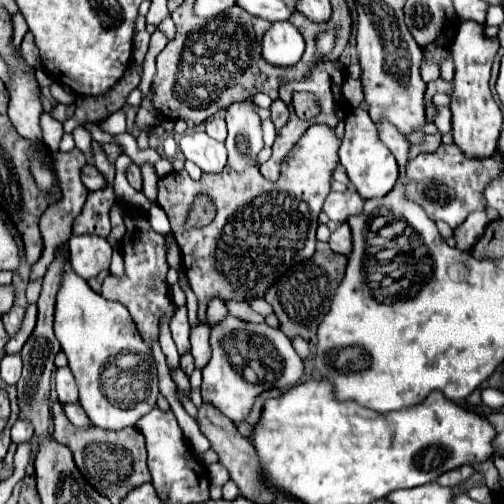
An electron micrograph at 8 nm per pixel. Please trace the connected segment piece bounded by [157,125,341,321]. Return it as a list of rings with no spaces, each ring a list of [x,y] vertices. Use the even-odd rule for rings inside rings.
[[[313,125],[299,139],[293,151],[287,155],[281,177],[271,183],[261,177],[257,167],[247,167],[243,173],[233,171],[229,165],[221,173],[203,173],[199,181],[193,181],[187,171],[171,171],[159,179],[159,197],[157,205],[167,213],[171,221],[171,231],[179,243],[183,255],[183,267],[187,271],[191,289],[199,299],[199,319],[205,321],[205,309],[213,295],[219,295],[223,301],[249,301],[253,297],[263,297],[263,293],[273,285],[273,281],[283,275],[293,263],[305,261],[315,253],[315,231],[317,219],[323,209],[323,201],[331,191],[333,173],[339,167],[339,149],[341,141],[337,131],[329,125]],[[195,195],[209,195],[217,207],[215,219],[207,227],[185,227],[189,219],[189,209],[195,201]]]

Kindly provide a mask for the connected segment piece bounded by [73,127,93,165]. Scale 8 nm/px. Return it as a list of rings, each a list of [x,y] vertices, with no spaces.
[[[77,127],[73,131],[73,139],[75,139],[75,145],[79,151],[83,151],[85,159],[87,159],[87,165],[93,165],[93,149],[91,149],[91,135],[83,129],[83,127]]]

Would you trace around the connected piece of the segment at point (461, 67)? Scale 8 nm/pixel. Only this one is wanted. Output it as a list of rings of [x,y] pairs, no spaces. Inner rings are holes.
[[[463,21],[457,27],[457,33],[451,41],[451,53],[455,57],[455,91],[451,95],[451,111],[453,111],[453,143],[463,151],[469,159],[485,159],[497,151],[497,139],[503,123],[503,113],[497,107],[491,89],[491,63],[499,49],[499,39],[485,37],[483,25],[475,21]]]

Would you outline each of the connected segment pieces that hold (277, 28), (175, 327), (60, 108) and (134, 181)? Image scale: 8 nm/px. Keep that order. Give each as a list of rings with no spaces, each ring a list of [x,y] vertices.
[[[277,21],[263,35],[263,59],[271,65],[295,65],[305,49],[305,41],[291,21]]]
[[[177,307],[173,319],[171,319],[171,333],[173,333],[173,341],[179,349],[179,355],[187,353],[191,349],[189,345],[189,321],[187,321],[187,307]]]
[[[57,103],[51,115],[53,115],[57,121],[61,121],[61,123],[63,123],[65,119],[69,119],[69,117],[73,115],[73,111],[75,111],[75,105],[73,105],[73,103],[71,103],[71,105],[63,105],[63,103]]]
[[[135,163],[129,165],[129,169],[127,169],[127,179],[129,179],[129,185],[131,185],[133,189],[141,191],[141,169],[139,169]]]

